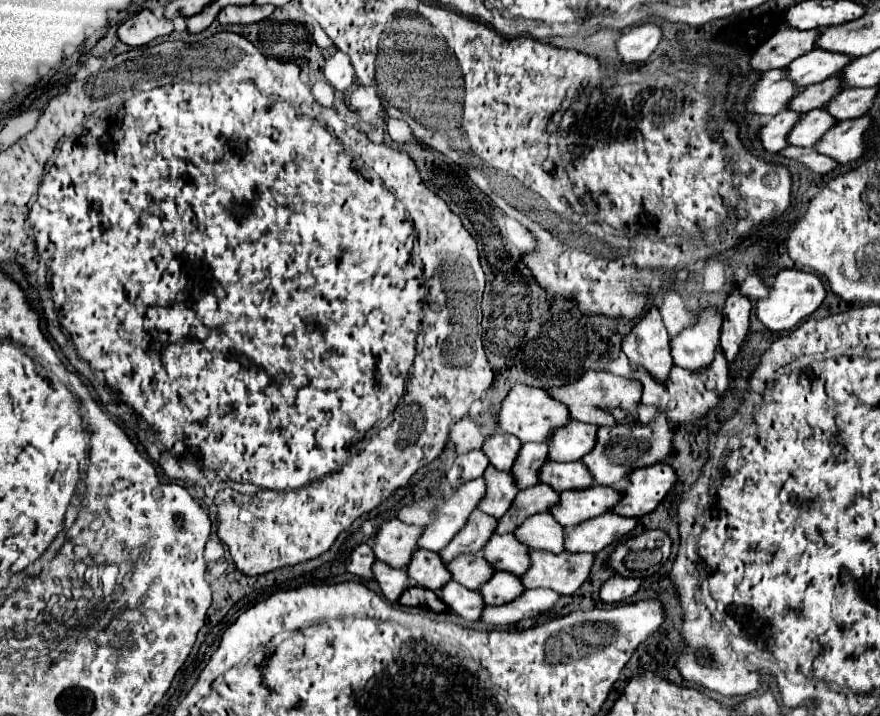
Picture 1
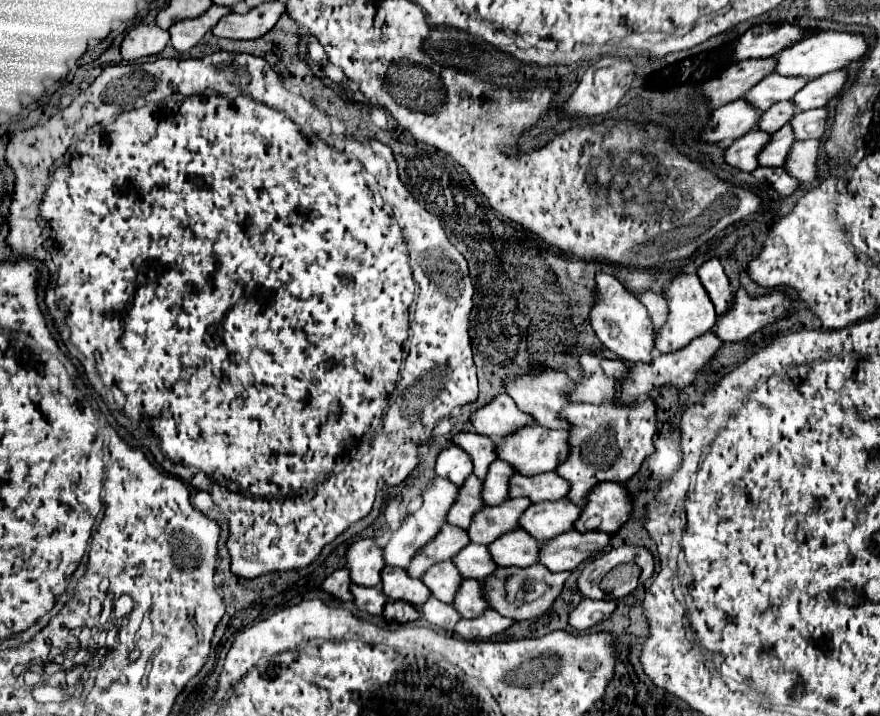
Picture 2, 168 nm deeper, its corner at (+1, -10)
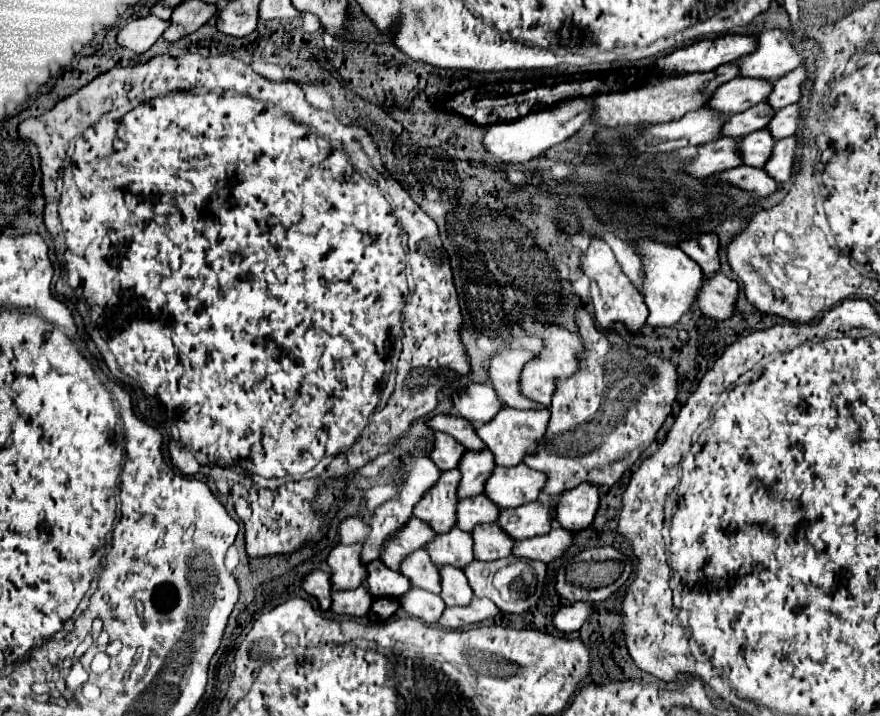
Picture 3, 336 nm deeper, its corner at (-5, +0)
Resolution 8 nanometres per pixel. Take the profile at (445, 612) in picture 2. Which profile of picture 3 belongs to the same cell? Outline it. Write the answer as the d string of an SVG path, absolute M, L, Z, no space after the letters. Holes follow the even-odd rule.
M412 587L408 593L400 597L400 605L408 615L418 617L424 623L438 623L440 615L446 609L442 597L428 593L424 589L416 589L416 587Z

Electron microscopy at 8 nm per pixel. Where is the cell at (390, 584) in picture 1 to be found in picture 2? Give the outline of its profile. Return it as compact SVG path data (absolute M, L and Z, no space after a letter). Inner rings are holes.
M350 587L354 605L358 609L368 611L370 615L382 615L382 607L386 605L388 599L382 599L382 591L372 589L372 587Z

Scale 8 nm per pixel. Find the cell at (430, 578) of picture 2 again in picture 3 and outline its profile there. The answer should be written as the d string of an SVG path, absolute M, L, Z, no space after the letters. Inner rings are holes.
M424 549L408 555L400 567L400 573L406 575L414 587L426 589L430 593L440 593L440 567L432 563Z

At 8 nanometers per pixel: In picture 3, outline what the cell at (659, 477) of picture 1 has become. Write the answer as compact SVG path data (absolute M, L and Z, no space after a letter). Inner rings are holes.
M578 485L558 499L556 521L570 531L582 531L592 525L600 505L600 487L598 485Z

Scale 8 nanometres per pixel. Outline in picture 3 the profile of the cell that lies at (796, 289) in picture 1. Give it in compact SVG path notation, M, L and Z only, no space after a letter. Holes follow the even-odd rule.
M722 273L704 277L704 287L698 293L698 307L706 317L726 321L736 313L738 293L740 285Z

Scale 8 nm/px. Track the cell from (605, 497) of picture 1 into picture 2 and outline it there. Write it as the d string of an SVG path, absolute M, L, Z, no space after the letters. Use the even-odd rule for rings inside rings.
M566 501L534 503L518 519L518 527L524 529L536 541L552 539L570 529L570 523L578 519L578 505Z

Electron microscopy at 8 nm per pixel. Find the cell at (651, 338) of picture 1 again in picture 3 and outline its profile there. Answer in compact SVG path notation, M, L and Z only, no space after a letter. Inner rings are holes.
M594 237L582 259L582 269L590 277L590 291L594 303L594 317L602 329L610 329L614 323L622 323L632 335L638 335L648 319L648 307L644 305L642 293L630 283L630 279L622 273L612 249L604 239Z

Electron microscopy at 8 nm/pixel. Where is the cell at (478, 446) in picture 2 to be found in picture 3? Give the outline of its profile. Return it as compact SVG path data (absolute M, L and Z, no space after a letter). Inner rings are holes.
M436 415L428 421L428 427L432 427L434 431L442 431L442 433L452 435L466 449L484 449L484 443L480 441L480 437L476 437L474 425L470 421L464 421L464 417Z

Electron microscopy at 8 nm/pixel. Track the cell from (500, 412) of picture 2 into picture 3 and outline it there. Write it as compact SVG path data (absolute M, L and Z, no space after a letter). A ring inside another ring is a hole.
M468 385L464 391L454 393L452 401L454 413L462 415L474 425L492 421L492 417L504 407L500 397L496 397L496 389L490 385Z

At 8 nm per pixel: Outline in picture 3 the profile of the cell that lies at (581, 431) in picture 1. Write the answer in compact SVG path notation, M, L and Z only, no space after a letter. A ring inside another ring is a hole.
M504 407L490 423L478 425L476 433L486 443L486 447L494 453L496 465L502 465L502 467L518 465L524 461L528 453L536 453L536 449L540 447L546 433L548 417L550 417L548 411L518 411L518 409Z

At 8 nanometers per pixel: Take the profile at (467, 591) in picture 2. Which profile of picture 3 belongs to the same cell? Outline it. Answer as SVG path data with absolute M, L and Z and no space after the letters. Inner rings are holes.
M452 565L440 567L442 575L442 593L440 597L444 599L446 607L464 607L472 601L472 589L468 585L468 579L464 577L464 571Z

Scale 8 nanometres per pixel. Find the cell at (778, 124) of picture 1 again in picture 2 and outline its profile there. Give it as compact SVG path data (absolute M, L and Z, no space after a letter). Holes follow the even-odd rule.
M748 131L740 139L736 139L724 153L724 161L740 171L754 171L758 163L754 163L754 155L758 155L758 147L764 147L768 135L762 135L762 131Z

